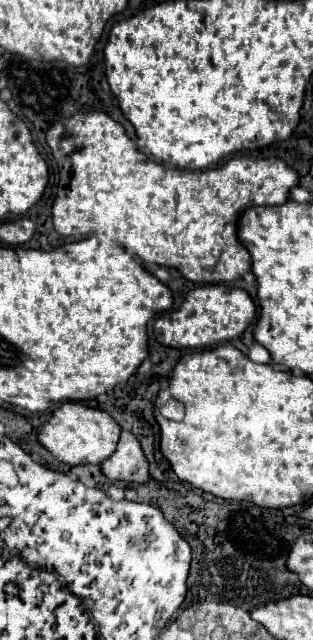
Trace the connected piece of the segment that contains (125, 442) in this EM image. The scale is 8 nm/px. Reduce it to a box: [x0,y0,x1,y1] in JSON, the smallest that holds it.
[100,432,148,482]

